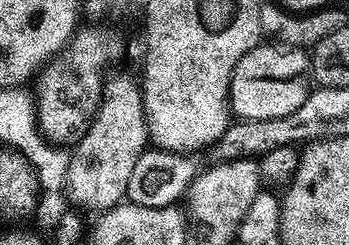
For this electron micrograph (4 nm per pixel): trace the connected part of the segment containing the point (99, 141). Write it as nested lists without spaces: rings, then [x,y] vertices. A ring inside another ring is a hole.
[[[117,78],[114,82],[112,79],[103,91],[101,107],[89,125],[89,131],[75,143],[69,154],[64,193],[69,193],[78,211],[104,212],[121,205],[126,201],[131,172],[149,145],[140,85],[129,78]]]

